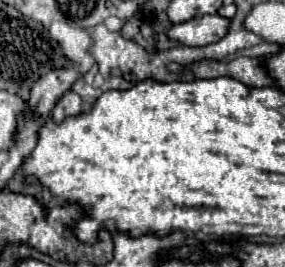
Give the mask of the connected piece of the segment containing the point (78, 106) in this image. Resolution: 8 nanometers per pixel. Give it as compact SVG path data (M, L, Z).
M70 89L56 101L56 105L52 109L52 119L54 121L62 121L62 119L74 117L78 113L82 113L82 99Z

